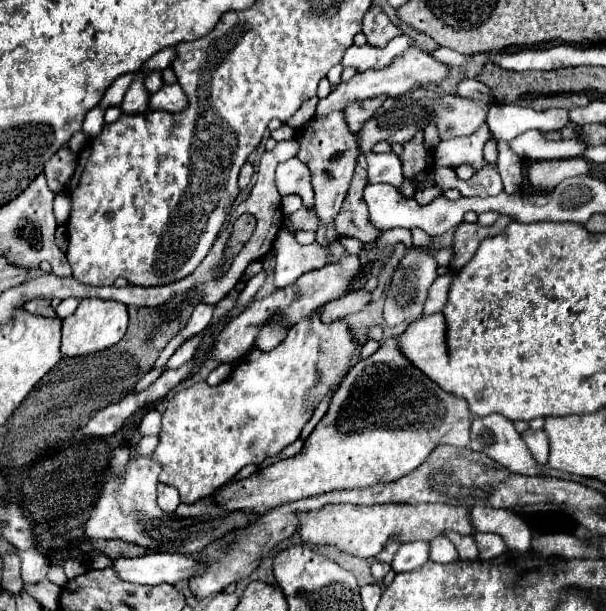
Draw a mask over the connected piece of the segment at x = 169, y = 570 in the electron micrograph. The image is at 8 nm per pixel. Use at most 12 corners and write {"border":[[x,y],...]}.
{"border":[[190,555],[118,557],[118,577],[160,585],[190,579],[202,565]]}

